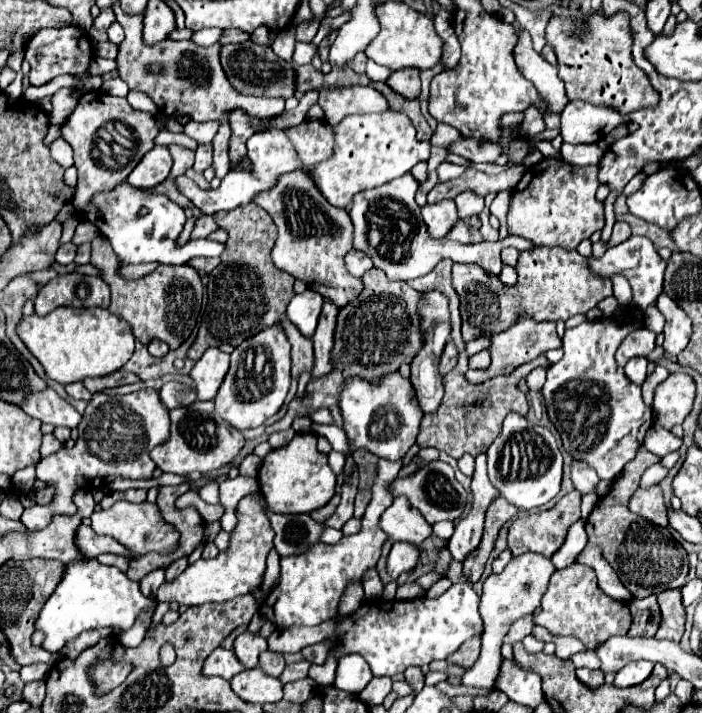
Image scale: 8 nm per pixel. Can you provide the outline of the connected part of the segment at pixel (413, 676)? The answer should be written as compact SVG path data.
M411 666L409 670L405 670L405 680L409 682L409 686L413 688L413 692L421 692L421 688L425 686L423 682L423 672L417 666Z

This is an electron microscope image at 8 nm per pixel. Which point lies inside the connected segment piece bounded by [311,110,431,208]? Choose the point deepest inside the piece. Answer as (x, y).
(370, 150)

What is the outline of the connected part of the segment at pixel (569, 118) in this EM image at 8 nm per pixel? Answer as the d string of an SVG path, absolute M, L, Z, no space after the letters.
M575 100L561 112L561 136L569 144L599 142L619 122L621 116L615 110Z

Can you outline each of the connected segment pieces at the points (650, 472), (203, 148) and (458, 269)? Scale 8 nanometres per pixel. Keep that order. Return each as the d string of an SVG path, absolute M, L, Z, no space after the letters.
M655 464L655 466L651 466L651 468L647 468L645 470L645 474L641 476L641 486L645 486L645 488L649 488L649 486L653 486L653 484L659 484L665 476L667 476L667 468L663 468L661 464Z
M199 144L197 154L195 154L193 170L195 172L205 172L211 166L211 158L213 158L213 146L211 144Z
M533 248L525 250L517 262L519 280L515 286L507 286L485 272L481 266L453 264L451 282L461 300L461 332L463 340L475 340L481 336L491 336L495 332L505 332L519 318L529 316L537 322L543 320L567 320L575 314L587 314L601 300L613 294L613 284L609 278L599 278L591 274L587 258L581 258L577 250L565 248Z

